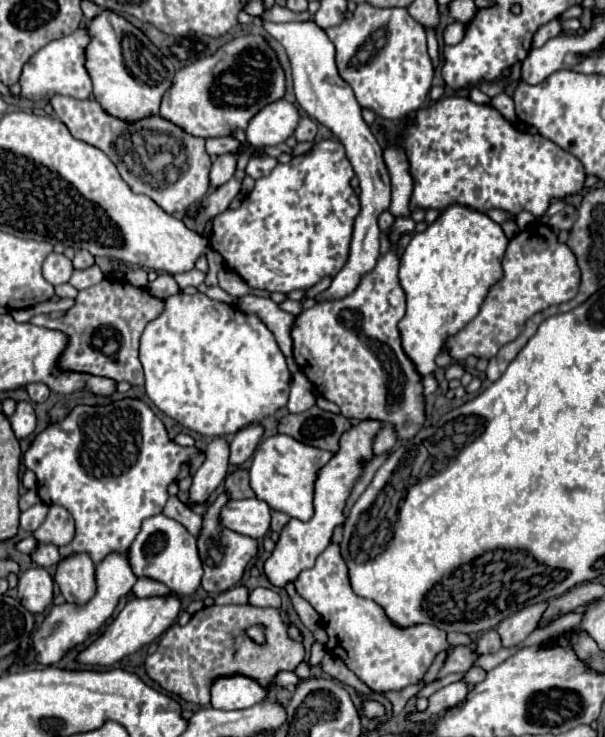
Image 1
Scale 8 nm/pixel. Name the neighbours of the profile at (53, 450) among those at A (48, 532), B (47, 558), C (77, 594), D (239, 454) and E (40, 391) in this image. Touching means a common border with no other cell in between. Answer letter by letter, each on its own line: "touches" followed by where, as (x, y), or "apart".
A: touches (73, 520)
B: touches (59, 552)
C: touches (81, 553)
D: apart
E: apart

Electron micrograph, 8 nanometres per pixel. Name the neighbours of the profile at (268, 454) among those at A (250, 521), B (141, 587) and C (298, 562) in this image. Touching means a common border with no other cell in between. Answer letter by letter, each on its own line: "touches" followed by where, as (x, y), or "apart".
A: touches (264, 501)
B: apart
C: touches (313, 492)

